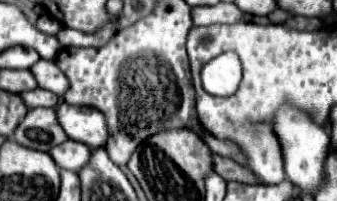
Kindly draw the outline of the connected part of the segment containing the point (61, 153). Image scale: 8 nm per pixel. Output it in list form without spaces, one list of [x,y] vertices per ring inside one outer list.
[[[68,140],[68,142],[64,142],[64,146],[56,146],[56,150],[52,150],[50,156],[54,158],[54,162],[60,168],[82,170],[90,162],[92,148],[86,146],[86,144],[82,144],[82,142]]]

